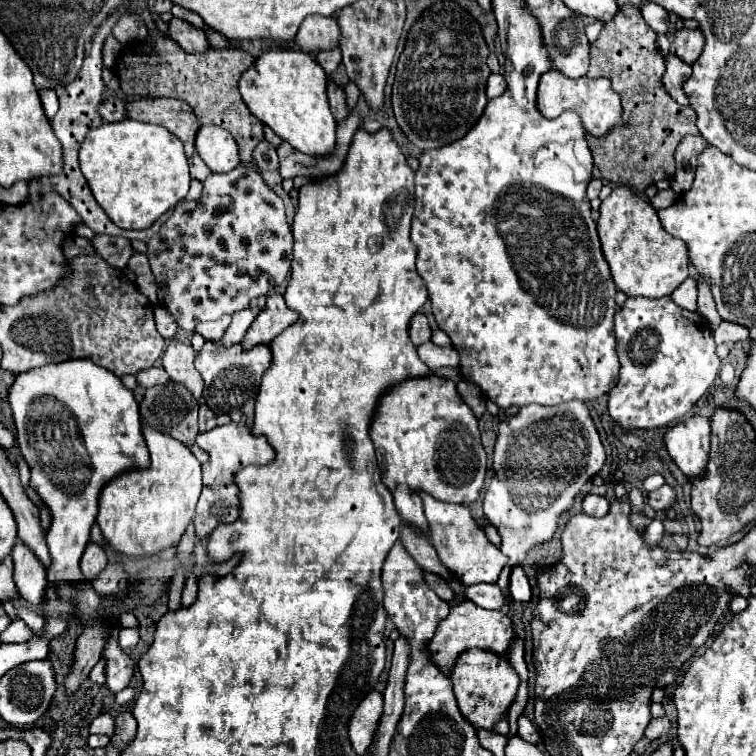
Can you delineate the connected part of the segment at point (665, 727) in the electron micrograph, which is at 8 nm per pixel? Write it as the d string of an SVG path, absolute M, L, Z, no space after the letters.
M662 717L662 719L652 719L650 721L650 725L646 727L646 733L644 733L644 737L648 737L648 739L660 739L660 737L664 737L664 735L668 735L670 733L670 729L672 729L672 723L670 723L670 719L668 717Z

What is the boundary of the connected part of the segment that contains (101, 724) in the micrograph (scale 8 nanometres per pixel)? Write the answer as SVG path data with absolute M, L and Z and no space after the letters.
M108 713L98 715L98 717L90 723L90 733L96 733L96 735L108 735L108 737L112 737L112 735L114 735L114 729L116 729L114 719L112 719L112 715L108 715Z

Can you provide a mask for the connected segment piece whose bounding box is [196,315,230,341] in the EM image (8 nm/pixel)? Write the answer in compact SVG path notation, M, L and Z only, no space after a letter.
M224 315L224 317L220 317L218 321L210 321L210 323L198 325L198 327L196 327L196 333L200 333L206 341L212 341L212 339L222 337L228 325L230 325L230 315Z

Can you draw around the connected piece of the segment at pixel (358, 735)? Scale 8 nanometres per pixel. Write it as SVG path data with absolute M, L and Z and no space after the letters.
M370 691L350 719L348 735L350 735L352 747L358 755L366 753L366 749L368 749L372 737L374 737L374 731L378 727L380 715L382 715L382 703L384 703L382 693Z

